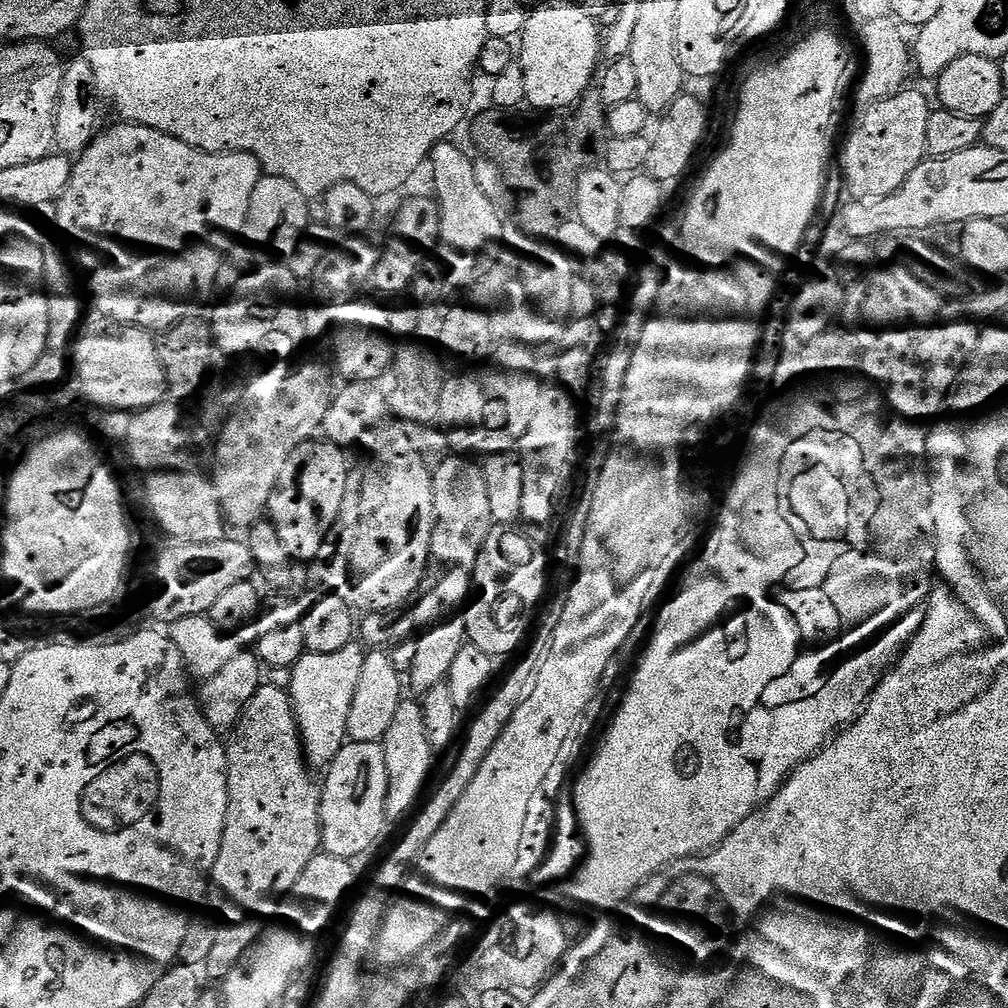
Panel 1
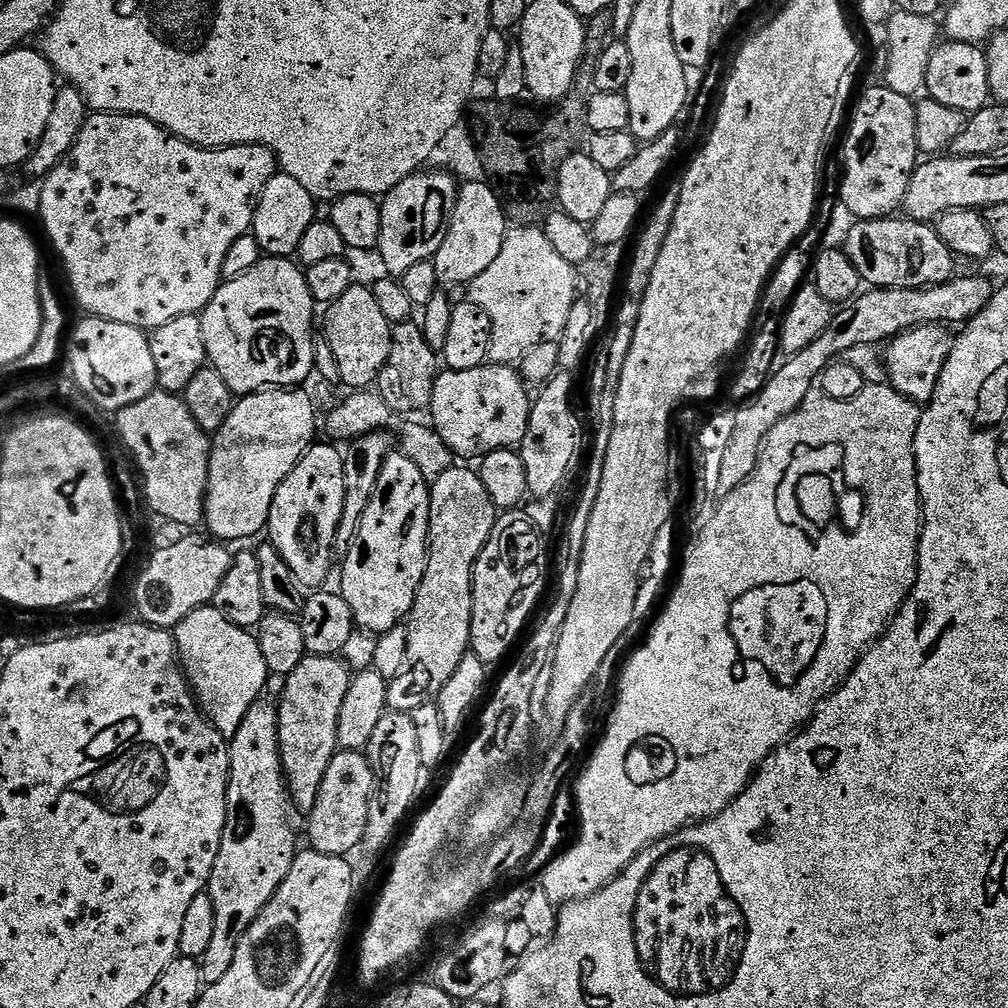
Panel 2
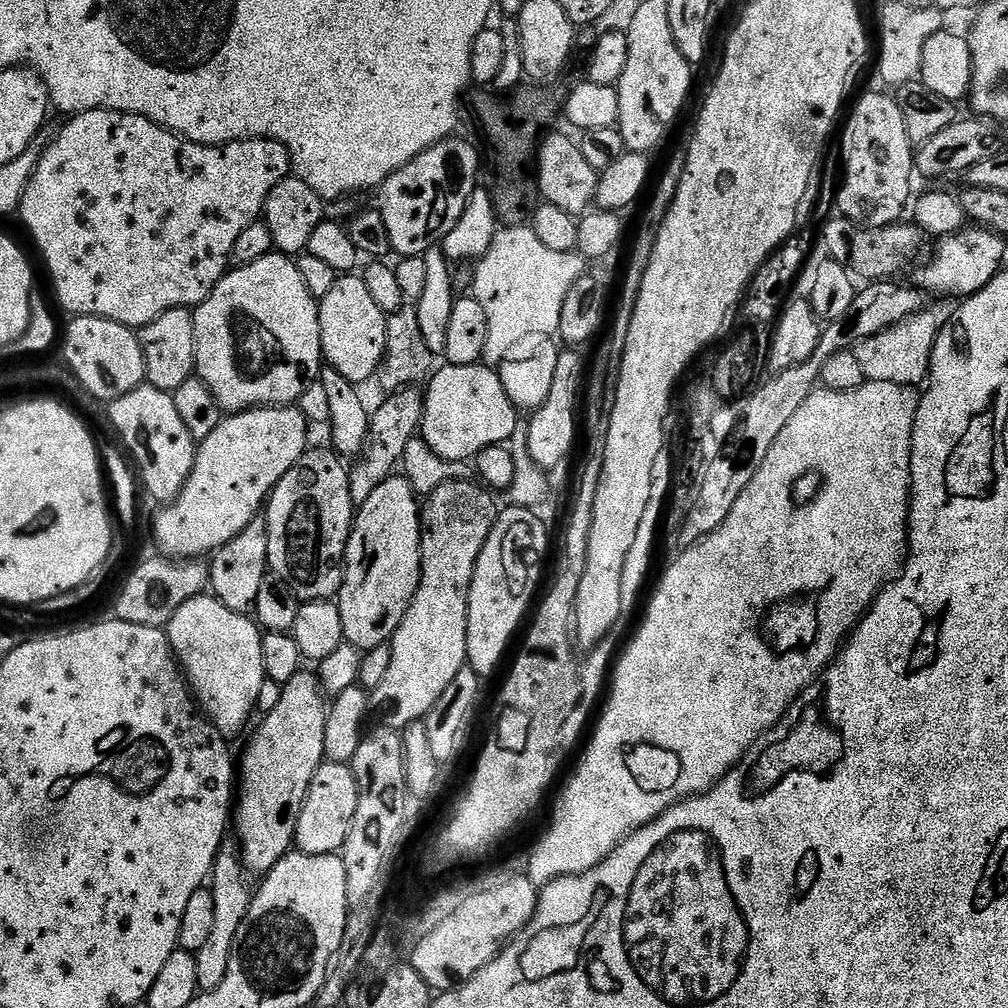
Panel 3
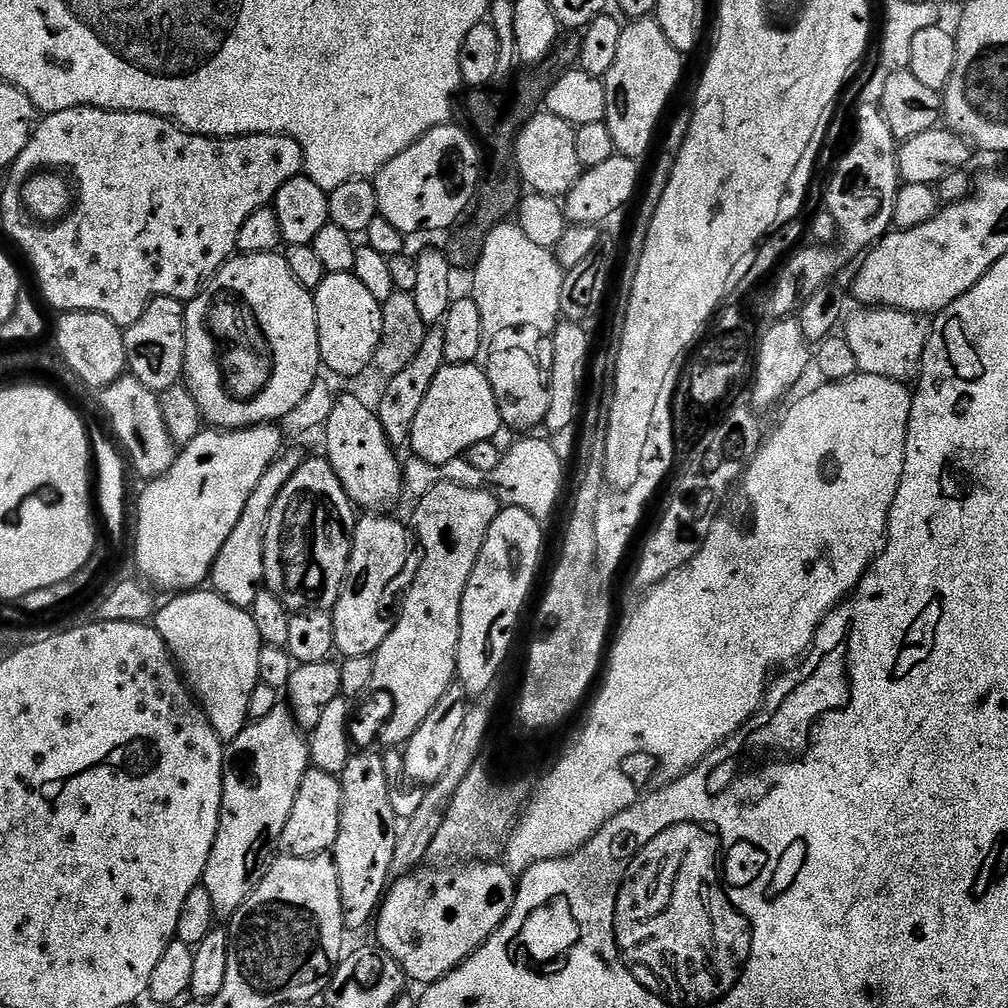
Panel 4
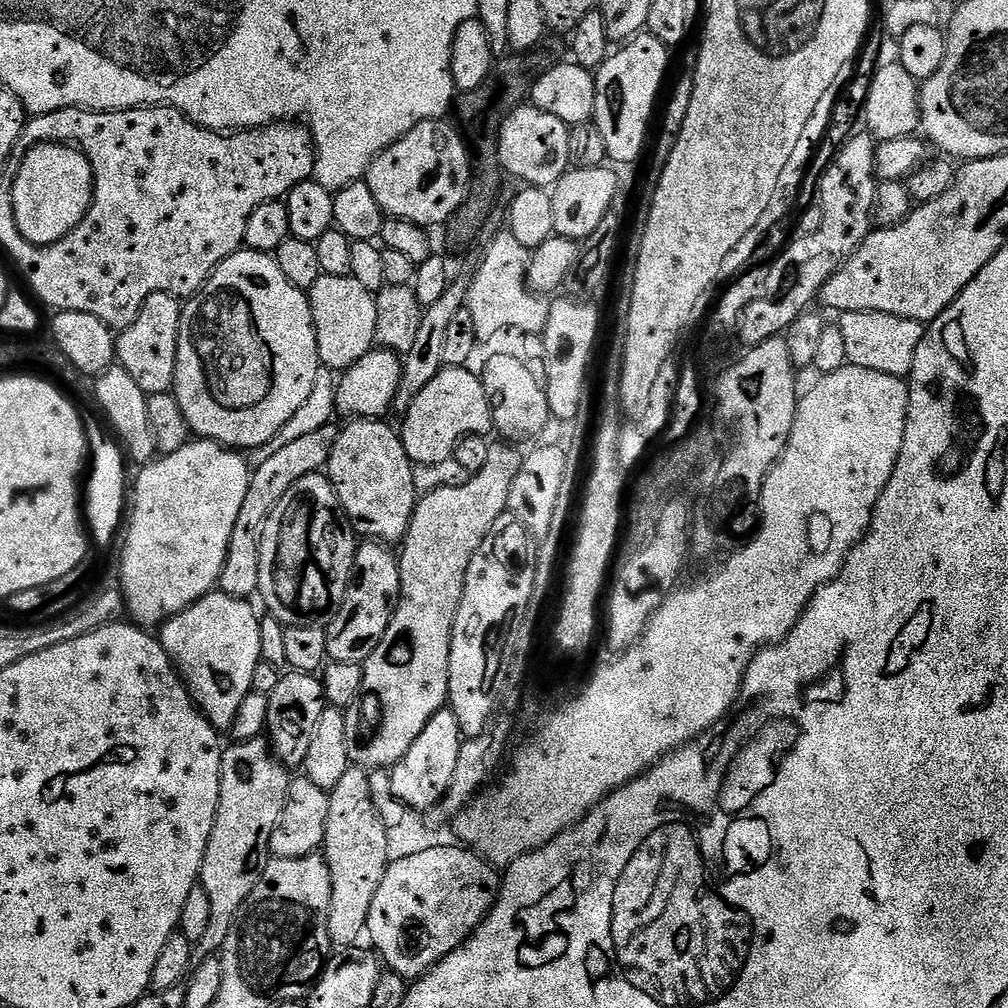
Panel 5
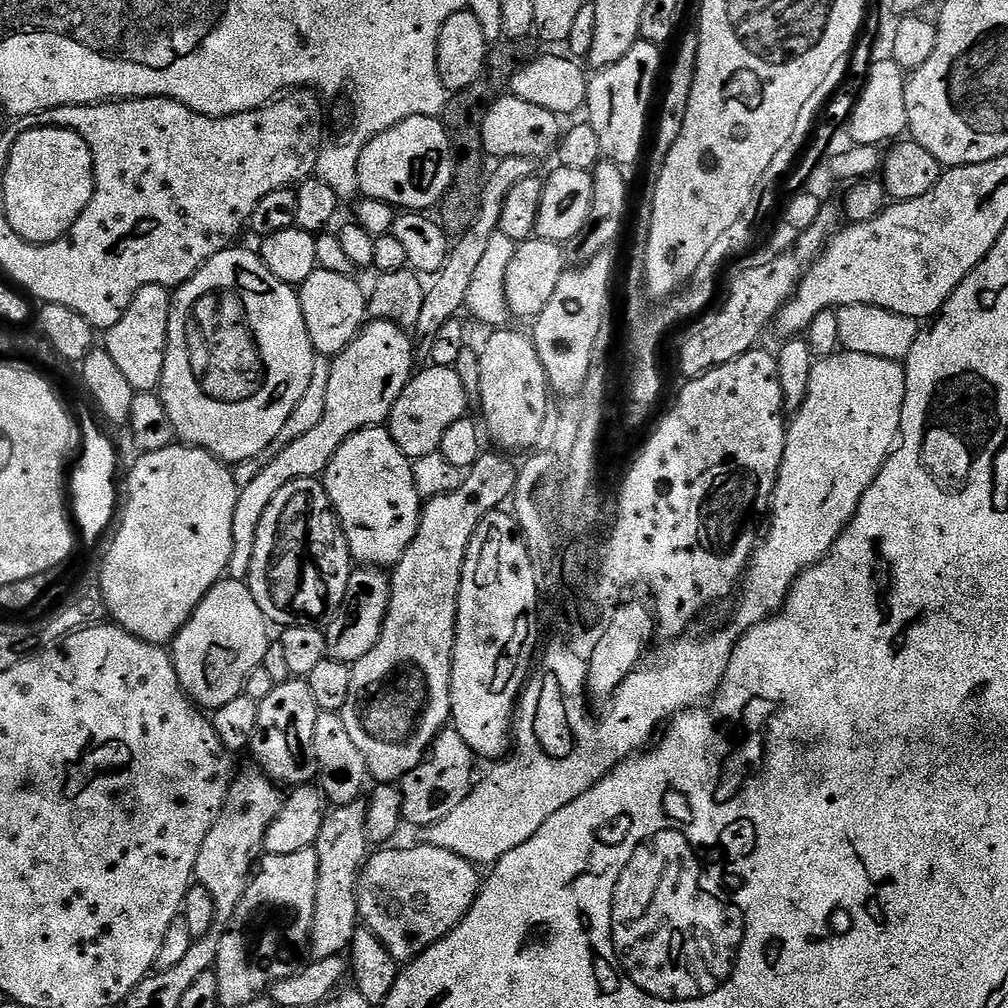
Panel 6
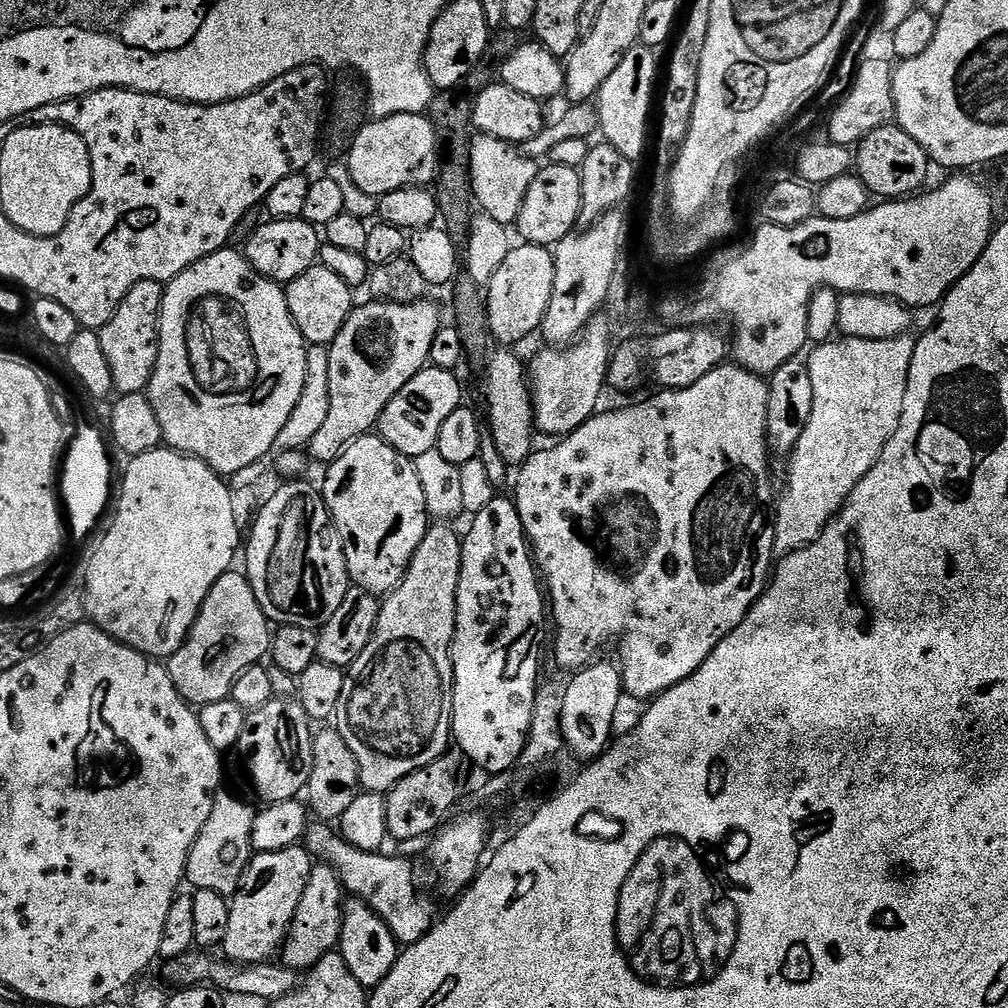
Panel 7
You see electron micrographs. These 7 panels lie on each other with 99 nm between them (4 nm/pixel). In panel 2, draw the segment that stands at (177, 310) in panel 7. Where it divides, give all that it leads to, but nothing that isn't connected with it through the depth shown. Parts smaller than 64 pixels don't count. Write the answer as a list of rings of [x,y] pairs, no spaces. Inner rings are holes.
[[[262,258],[246,274],[242,274],[233,280],[224,280],[221,283],[220,289],[216,291],[214,298],[210,298],[210,302],[204,307],[203,312],[199,313],[199,317],[202,322],[202,338],[206,342],[207,363],[214,370],[218,370],[218,374],[222,374],[226,386],[230,386],[233,397],[249,396],[250,393],[261,391],[269,386],[291,388],[303,385],[304,380],[316,367],[317,341],[312,340],[312,308],[314,309],[314,301],[310,294],[305,269],[299,263],[288,258]]]

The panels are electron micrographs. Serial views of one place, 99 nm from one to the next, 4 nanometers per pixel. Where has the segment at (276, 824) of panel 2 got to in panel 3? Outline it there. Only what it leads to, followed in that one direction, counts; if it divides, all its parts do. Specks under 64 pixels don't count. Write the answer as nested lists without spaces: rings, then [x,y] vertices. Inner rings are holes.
[[[228,842],[216,855],[216,865],[212,867],[210,887],[214,894],[214,927],[210,939],[202,950],[194,953],[198,962],[198,986],[200,992],[209,992],[222,986],[222,978],[226,978],[226,966],[230,966],[230,954],[234,946],[234,938],[238,934],[238,926],[242,926],[242,918],[246,918],[246,910],[250,906],[254,892],[248,889],[249,873],[246,871],[235,843]]]

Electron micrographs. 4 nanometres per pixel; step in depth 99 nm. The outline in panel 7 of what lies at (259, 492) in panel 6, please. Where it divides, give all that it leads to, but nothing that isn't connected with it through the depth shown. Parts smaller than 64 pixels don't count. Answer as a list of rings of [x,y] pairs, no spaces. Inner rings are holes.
[[[373,299],[372,304],[353,307],[346,318],[342,330],[338,330],[338,338],[328,348],[330,358],[330,418],[318,429],[318,434],[308,443],[307,451],[321,466],[327,466],[344,453],[348,445],[360,436],[367,436],[380,423],[382,410],[429,363],[430,346],[434,342],[434,334],[442,326],[440,308],[431,304],[431,299],[416,300],[412,304],[390,304],[386,300]]]

